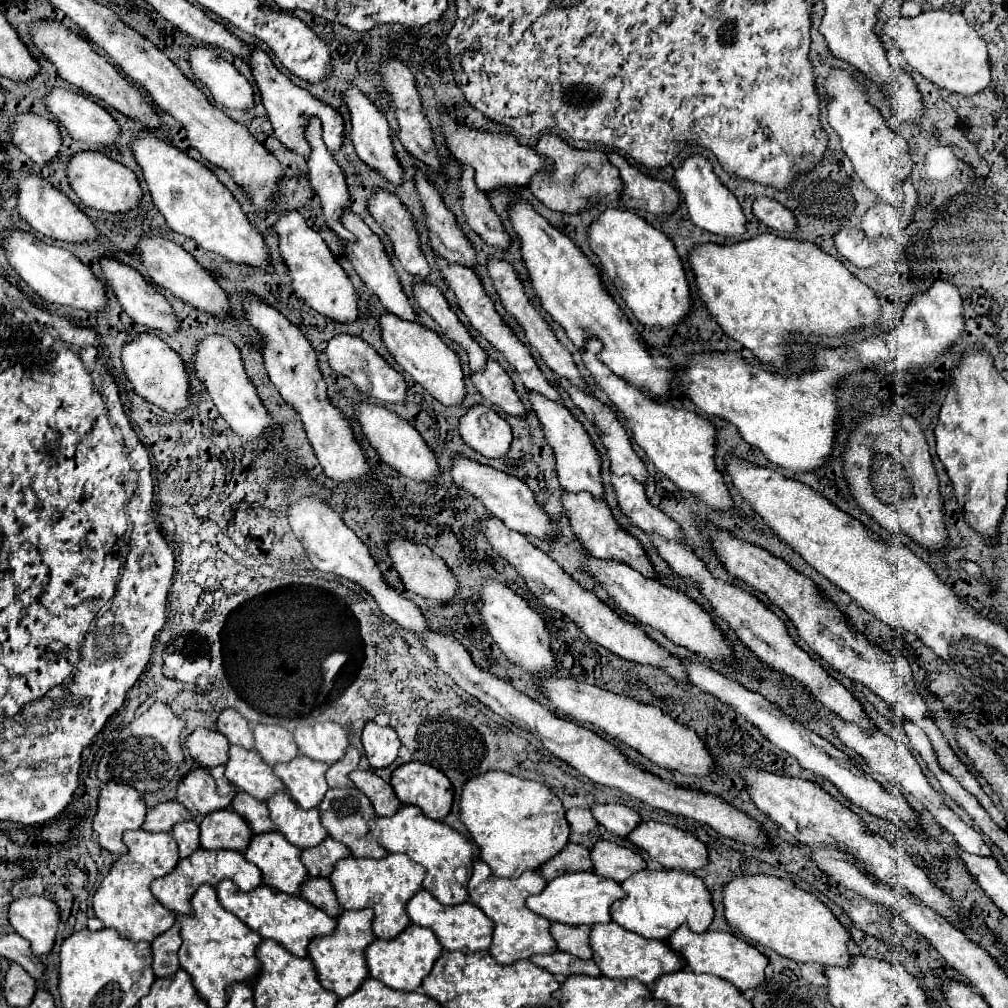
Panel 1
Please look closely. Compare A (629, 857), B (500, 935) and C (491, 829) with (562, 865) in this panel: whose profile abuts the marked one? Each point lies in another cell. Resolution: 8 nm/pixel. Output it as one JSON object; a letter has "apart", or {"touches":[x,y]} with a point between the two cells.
{"A":{"touches":[590,859]},"B":{"touches":[541,876]},"C":{"touches":[553,857]}}

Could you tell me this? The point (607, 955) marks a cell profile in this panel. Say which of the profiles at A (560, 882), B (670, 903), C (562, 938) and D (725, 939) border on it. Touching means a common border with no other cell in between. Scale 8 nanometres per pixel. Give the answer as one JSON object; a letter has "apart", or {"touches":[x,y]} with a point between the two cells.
{"A":{"touches":[601,922]},"B":{"touches":[637,933]},"C":{"touches":[589,943]},"D":{"touches":[677,952]}}

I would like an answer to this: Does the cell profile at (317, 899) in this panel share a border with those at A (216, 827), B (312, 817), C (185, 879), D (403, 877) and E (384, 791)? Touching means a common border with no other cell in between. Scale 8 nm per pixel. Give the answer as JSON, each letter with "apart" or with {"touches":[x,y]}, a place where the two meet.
{"A":"apart","B":"apart","C":"apart","D":{"touches":[334,893]},"E":"apart"}

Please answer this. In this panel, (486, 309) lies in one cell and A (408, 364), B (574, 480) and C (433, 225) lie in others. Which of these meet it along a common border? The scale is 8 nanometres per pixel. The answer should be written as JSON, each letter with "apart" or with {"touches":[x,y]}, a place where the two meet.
{"A":"apart","B":{"touches":[543,395]},"C":{"touches":[453,261]}}

